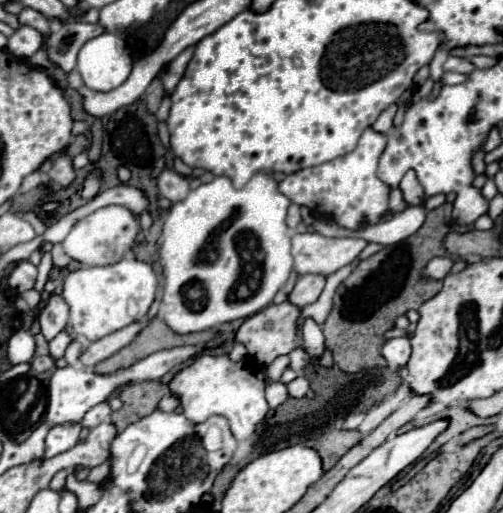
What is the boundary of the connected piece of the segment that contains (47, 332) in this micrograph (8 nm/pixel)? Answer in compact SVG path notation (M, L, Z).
M51 295L51 299L47 301L47 307L41 311L41 317L39 317L45 339L51 341L57 333L65 331L67 319L69 319L69 305L61 299L61 295Z

